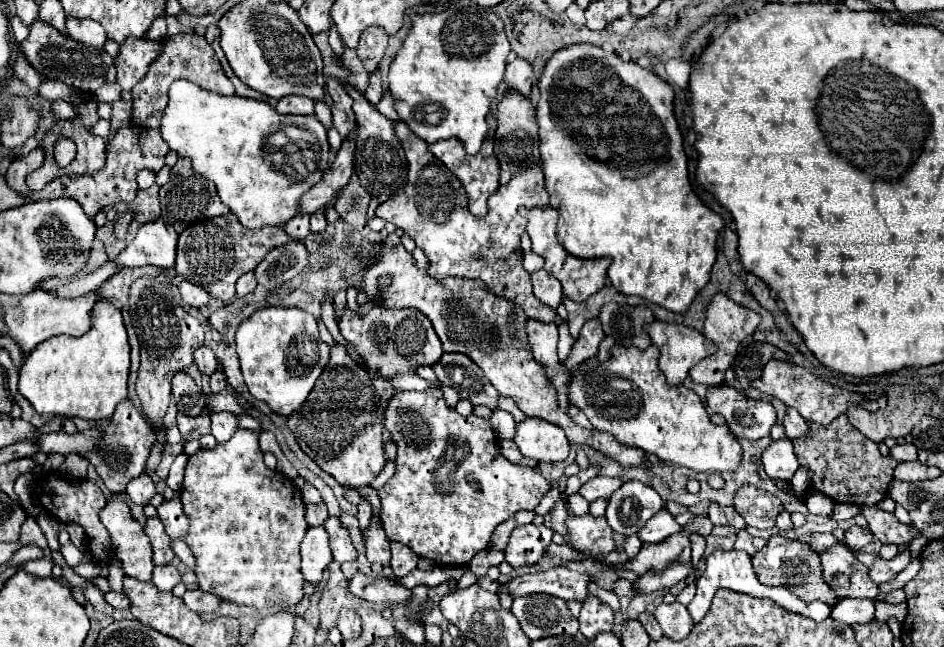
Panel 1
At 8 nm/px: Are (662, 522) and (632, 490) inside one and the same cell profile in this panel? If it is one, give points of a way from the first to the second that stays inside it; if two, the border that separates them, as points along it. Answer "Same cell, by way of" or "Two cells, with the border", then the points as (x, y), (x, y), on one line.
Two cells, with the border (637, 534), (645, 526), (645, 523), (649, 519), (651, 519), (651, 517), (654, 517), (662, 508), (665, 507)

